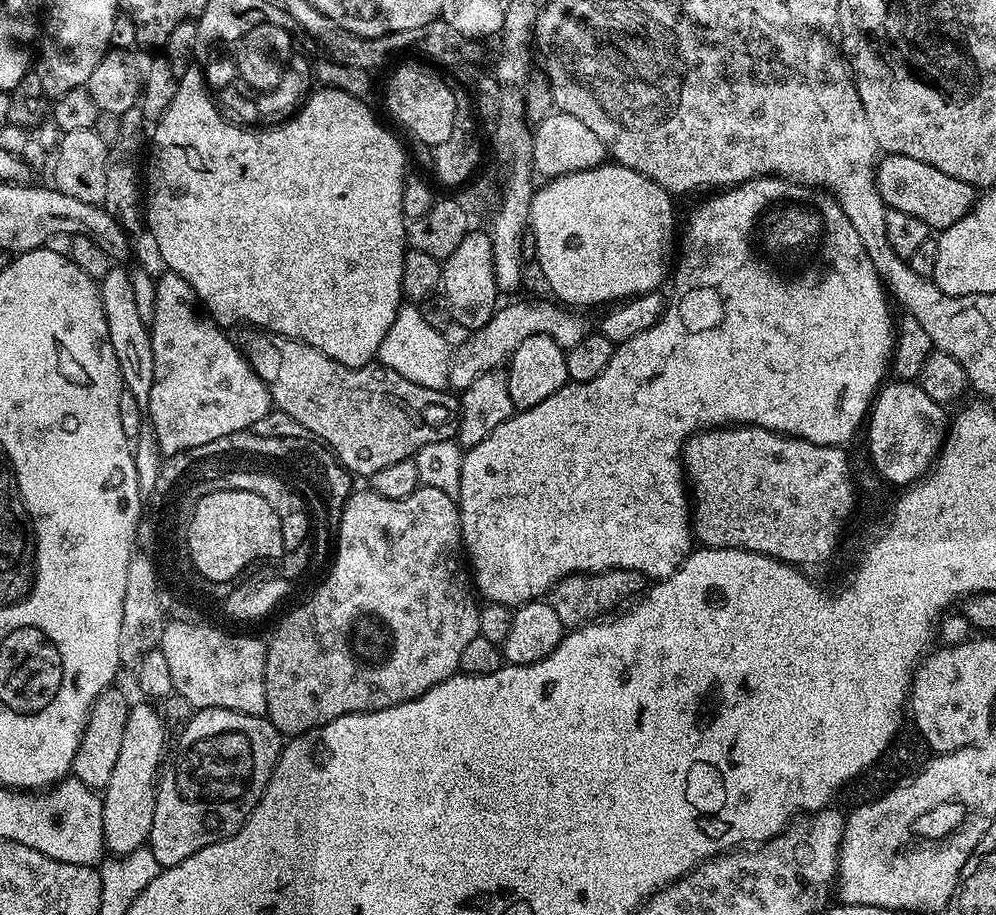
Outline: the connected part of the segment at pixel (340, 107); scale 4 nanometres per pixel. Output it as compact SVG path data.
M190 66L176 82L174 99L166 106L150 132L150 154L156 159L156 185L152 197L146 200L146 228L152 231L152 240L164 259L163 267L190 282L197 301L205 304L207 315L221 326L228 324L255 326L257 329L285 336L322 350L334 362L351 368L367 368L379 357L382 338L390 330L398 310L402 306L402 262L406 251L406 221L402 210L404 189L404 148L392 132L387 132L376 121L376 116L364 105L359 96L351 96L342 90L317 87L299 105L298 111L282 124L264 126L253 130L239 123L228 124L229 117L218 107L208 87L203 67Z

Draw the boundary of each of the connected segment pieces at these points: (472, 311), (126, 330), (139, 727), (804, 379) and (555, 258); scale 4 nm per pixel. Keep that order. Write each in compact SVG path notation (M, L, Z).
M470 230L462 242L454 249L450 258L442 261L440 269L440 288L448 303L451 319L456 320L464 330L482 328L490 322L490 318L498 307L498 289L494 278L494 254L492 253L492 237L487 231Z
M124 266L109 267L108 273L98 281L100 297L102 298L102 310L106 314L106 330L110 334L110 346L114 346L114 358L118 358L120 377L124 380L124 387L134 398L147 402L150 398L150 386L154 382L154 354L152 353L152 333L149 325L144 324L138 315L137 306L134 303L133 289L129 269Z
M136 703L129 707L126 734L122 734L122 750L118 753L118 762L114 762L114 774L110 774L110 782L102 790L102 830L107 851L113 857L125 856L147 845L150 826L154 826L157 780L162 768L160 759L164 756L164 732L166 725L155 707Z
M757 176L755 180L729 186L709 196L712 197L705 204L693 210L688 229L685 232L683 229L678 252L685 256L685 260L677 272L675 269L676 289L672 292L672 300L670 296L667 301L662 318L658 318L650 330L642 330L642 334L615 345L610 362L606 362L606 368L598 378L590 378L590 382L581 384L563 384L546 398L546 402L517 411L486 439L478 442L478 446L464 452L458 497L460 538L467 563L474 573L475 591L485 601L509 606L529 604L531 600L547 597L554 585L572 572L605 572L621 568L640 572L646 578L673 576L694 548L690 492L686 487L682 451L684 443L698 431L753 424L831 448L847 445L847 440L859 428L861 431L872 401L885 383L884 371L887 373L890 368L890 357L894 352L894 316L892 320L888 313L890 300L874 270L874 262L870 262L870 254L866 254L866 246L862 246L862 238L858 238L840 201L827 190L778 176Z
M605 162L597 168L578 170L565 176L554 176L541 188L539 185L532 194L530 229L536 243L535 263L540 264L540 272L549 290L557 296L555 299L564 306L608 306L657 291L667 276L669 279L668 263L672 260L672 252L674 256L674 245L678 240L676 208L672 200L673 193L658 186L658 182L615 162Z

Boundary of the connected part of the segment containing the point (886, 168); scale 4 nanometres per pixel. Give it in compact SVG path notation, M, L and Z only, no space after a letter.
M887 153L881 157L877 163L877 184L885 207L911 214L936 232L944 231L962 219L978 199L977 189L972 184L960 182L943 174L942 170L906 155Z

